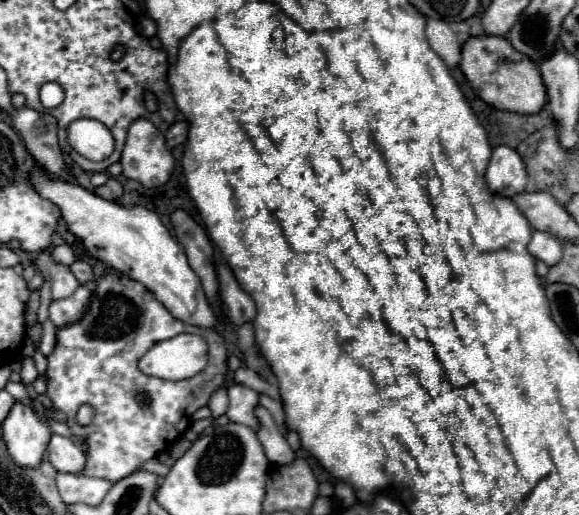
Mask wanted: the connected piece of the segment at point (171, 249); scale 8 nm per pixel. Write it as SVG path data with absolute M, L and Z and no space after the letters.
M32 171L32 179L36 191L46 199L52 199L62 209L68 229L84 241L84 247L92 257L126 273L138 283L144 283L144 287L148 287L178 321L204 329L212 329L216 325L216 311L204 293L198 275L190 267L184 247L170 235L168 227L154 211L140 205L124 207L114 201L106 201L76 183L60 179L52 181L40 171Z

